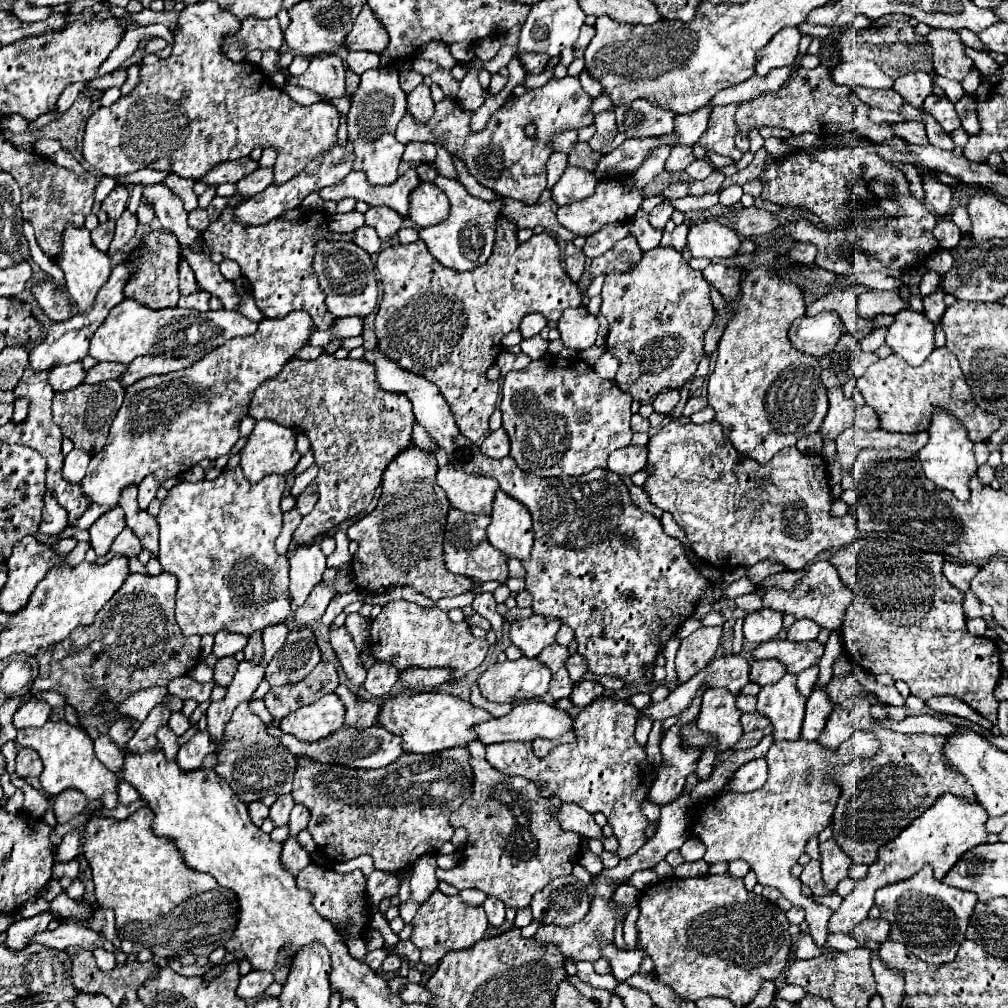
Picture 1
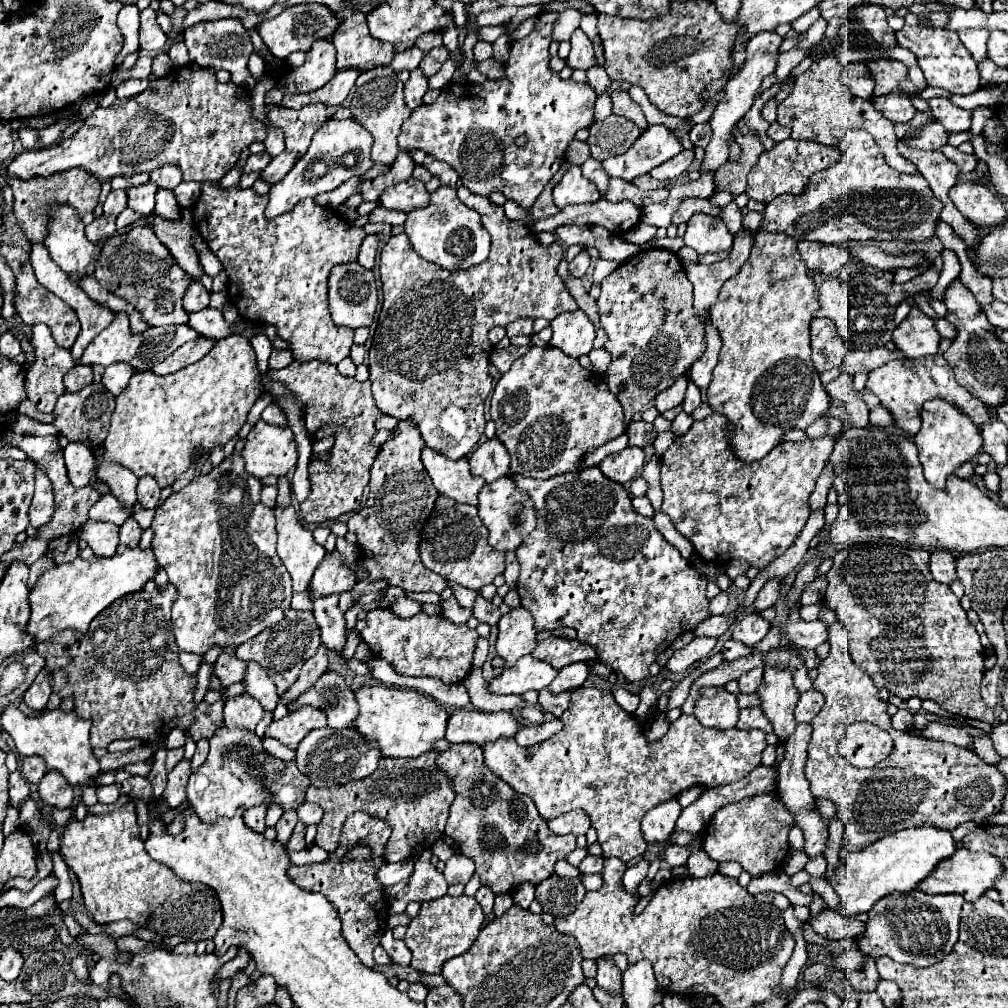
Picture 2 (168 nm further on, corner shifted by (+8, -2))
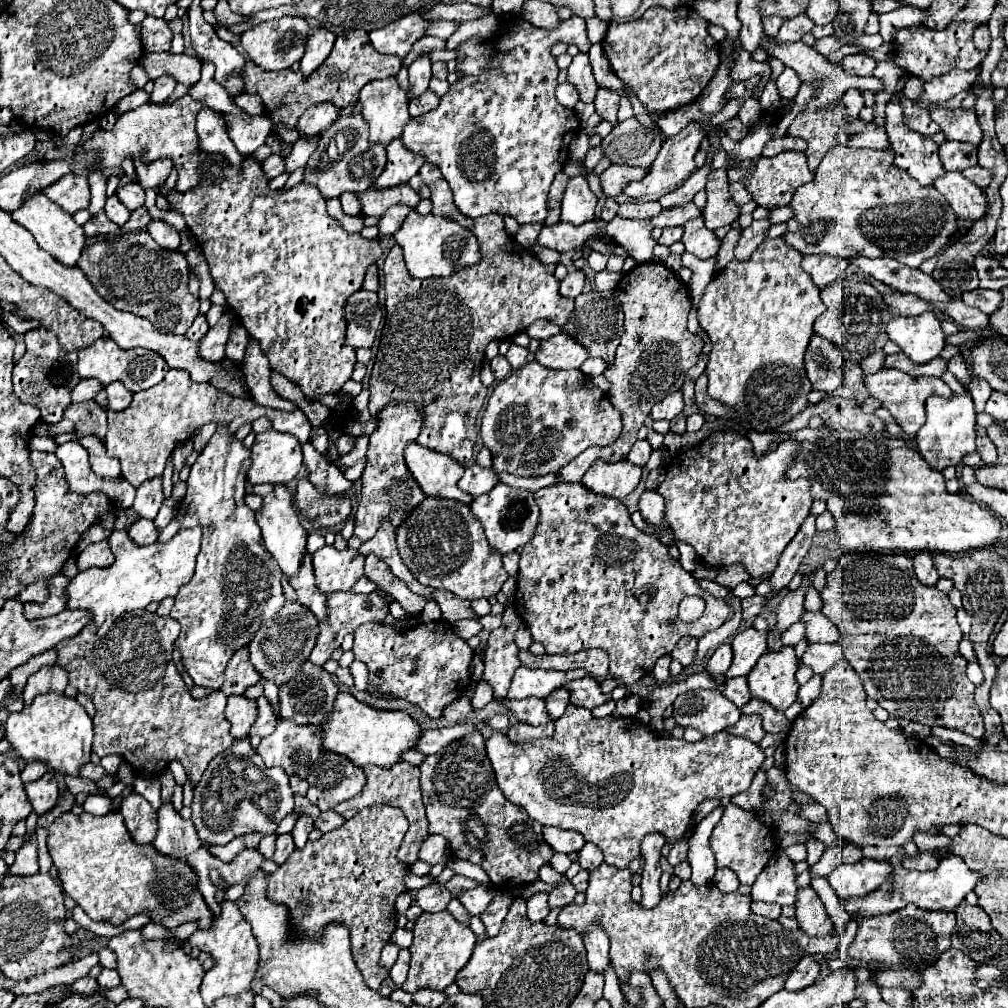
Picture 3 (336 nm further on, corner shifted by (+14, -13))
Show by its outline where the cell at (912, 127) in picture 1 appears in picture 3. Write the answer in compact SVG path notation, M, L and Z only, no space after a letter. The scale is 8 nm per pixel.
M944 140L940 144L938 154L940 154L942 166L946 170L964 170L968 166L976 166L978 164L978 150L976 150L976 146L970 146L970 144L964 144L964 142Z

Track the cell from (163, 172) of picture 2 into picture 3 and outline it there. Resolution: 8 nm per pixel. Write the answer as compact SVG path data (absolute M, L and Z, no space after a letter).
M160 158L158 162L152 162L150 166L142 164L142 162L136 162L136 174L138 174L138 184L148 190L148 188L158 188L166 182L166 178L170 176L172 172L172 162L170 158Z

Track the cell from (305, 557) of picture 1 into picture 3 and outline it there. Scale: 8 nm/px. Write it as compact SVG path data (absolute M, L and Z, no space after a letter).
M274 486L274 492L264 498L262 510L256 512L256 522L262 528L266 550L276 558L282 574L286 578L292 578L300 570L302 560L304 560L304 556L308 552L306 550L308 532L304 530L302 522L298 520L298 514L294 510L294 498L292 498L292 494L288 492L286 486Z

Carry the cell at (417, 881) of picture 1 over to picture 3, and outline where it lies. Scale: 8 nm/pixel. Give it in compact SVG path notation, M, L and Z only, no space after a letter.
M432 882L432 884L416 890L414 904L418 904L424 912L442 912L442 910L446 910L450 898L452 898L450 892L442 884Z

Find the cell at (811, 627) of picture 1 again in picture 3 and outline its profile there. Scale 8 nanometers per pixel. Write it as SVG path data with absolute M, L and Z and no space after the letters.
M808 642L804 654L802 654L802 662L806 666L810 666L816 674L824 674L826 670L830 670L830 666L842 658L842 648L840 644L822 644L822 642Z

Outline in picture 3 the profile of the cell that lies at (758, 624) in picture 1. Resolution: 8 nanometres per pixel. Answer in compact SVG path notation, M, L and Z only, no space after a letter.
M746 628L742 632L738 632L732 640L732 650L734 650L734 660L732 666L726 674L726 678L732 676L746 676L754 664L758 662L758 658L768 650L768 634L766 632L758 632L754 628Z

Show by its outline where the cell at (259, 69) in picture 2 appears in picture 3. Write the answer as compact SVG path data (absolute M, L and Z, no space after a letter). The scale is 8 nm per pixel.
M242 94L234 102L248 114L258 114L258 116L266 114L266 106L258 94Z

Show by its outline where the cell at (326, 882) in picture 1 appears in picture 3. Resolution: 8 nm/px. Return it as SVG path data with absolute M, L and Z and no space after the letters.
M370 806L346 820L334 832L322 834L316 842L308 842L304 850L294 850L290 858L268 876L268 896L288 906L292 924L298 932L314 934L326 922L342 922L348 926L351 951L368 988L378 990L388 970L378 964L384 944L396 928L394 900L404 892L402 878L408 866L396 860L398 846L408 830L402 810L392 806Z

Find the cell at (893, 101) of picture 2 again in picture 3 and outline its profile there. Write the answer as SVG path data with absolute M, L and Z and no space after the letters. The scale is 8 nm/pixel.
M900 98L900 106L904 110L904 124L914 130L914 132L920 132L920 134L936 134L938 132L938 124L932 122L930 118L930 110L924 110L924 108L918 108L912 100L908 98Z

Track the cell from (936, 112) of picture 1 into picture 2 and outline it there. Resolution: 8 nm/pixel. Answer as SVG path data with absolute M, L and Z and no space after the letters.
M930 99L928 101L932 107L934 117L952 133L962 133L968 131L972 125L972 111L960 109L954 103L950 103L948 99Z

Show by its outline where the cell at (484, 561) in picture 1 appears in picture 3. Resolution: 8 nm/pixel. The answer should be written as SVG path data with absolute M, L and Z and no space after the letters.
M426 498L410 514L410 520L396 530L396 544L404 564L420 584L448 590L466 600L496 596L508 580L502 556L490 550L482 524L474 518L470 506L454 500Z

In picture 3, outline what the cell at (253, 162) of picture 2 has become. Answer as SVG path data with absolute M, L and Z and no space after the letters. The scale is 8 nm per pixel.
M276 154L268 156L268 158L262 162L262 172L264 172L264 178L266 178L266 180L282 174L282 156L276 156Z

